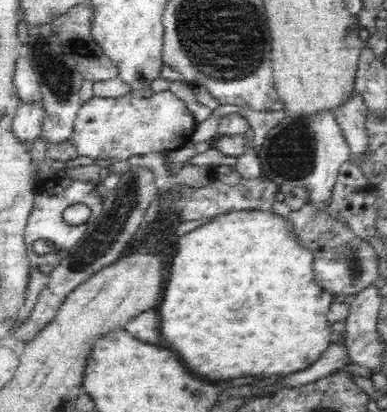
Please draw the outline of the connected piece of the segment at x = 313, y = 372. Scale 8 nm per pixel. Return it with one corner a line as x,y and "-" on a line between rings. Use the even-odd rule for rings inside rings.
331,343
323,352
323,355
310,366
290,372
285,377
287,385
295,387
298,383
308,383
321,378
330,371
341,368
348,363
344,351
342,344

